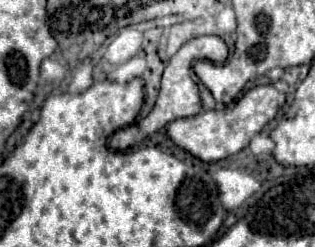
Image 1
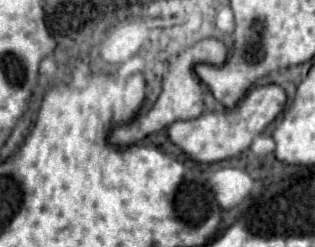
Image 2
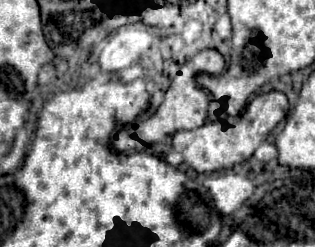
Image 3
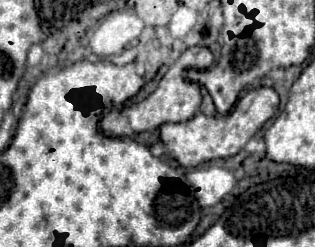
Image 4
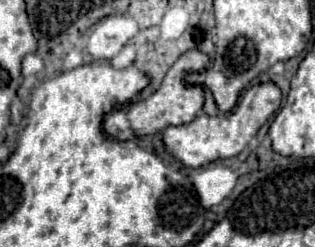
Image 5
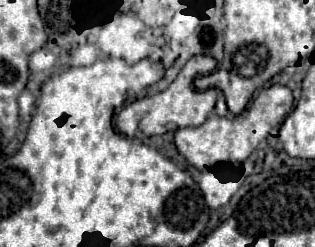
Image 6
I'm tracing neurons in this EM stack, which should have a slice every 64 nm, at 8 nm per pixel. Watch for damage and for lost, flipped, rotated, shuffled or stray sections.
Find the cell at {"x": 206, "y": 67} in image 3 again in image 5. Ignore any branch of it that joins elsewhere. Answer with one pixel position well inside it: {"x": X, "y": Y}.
{"x": 175, "y": 103}

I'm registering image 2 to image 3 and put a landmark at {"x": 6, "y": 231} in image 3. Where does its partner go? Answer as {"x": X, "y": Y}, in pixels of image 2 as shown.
{"x": 3, "y": 220}

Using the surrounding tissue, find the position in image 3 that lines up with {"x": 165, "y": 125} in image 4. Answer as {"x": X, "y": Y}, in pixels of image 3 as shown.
{"x": 178, "y": 135}

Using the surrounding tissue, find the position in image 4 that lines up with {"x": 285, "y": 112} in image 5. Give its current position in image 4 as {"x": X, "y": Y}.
{"x": 285, "y": 118}

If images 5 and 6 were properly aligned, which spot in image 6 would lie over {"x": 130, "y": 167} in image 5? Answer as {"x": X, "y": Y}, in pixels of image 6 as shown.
{"x": 138, "y": 166}

